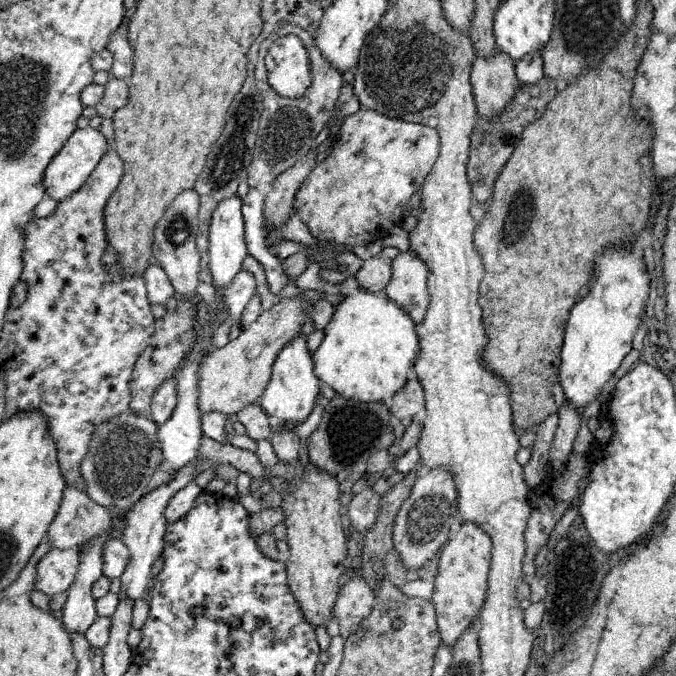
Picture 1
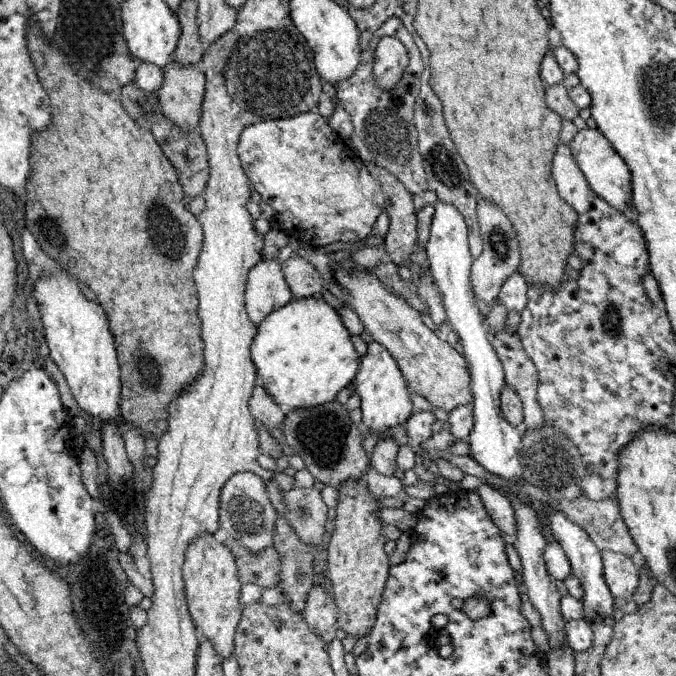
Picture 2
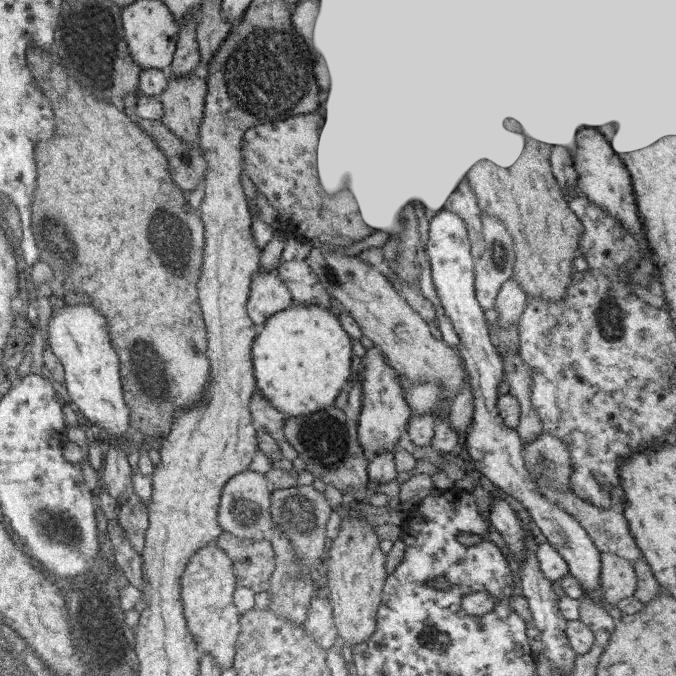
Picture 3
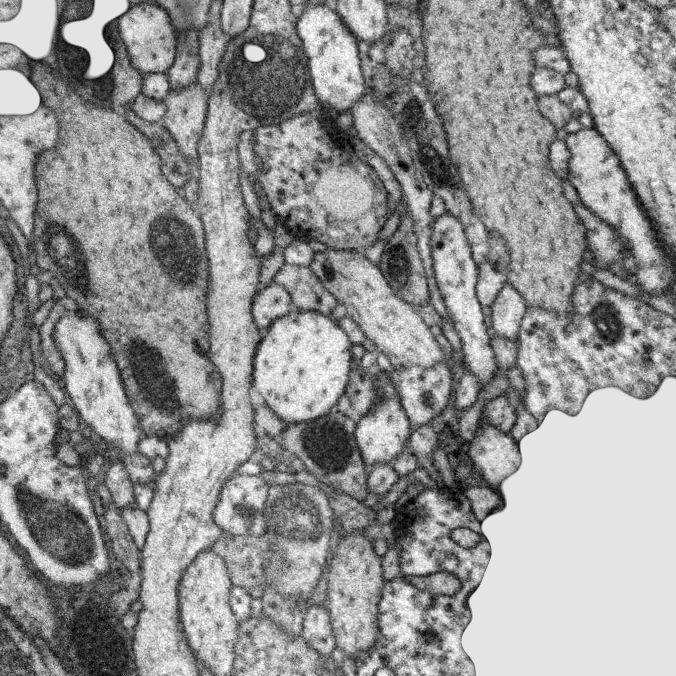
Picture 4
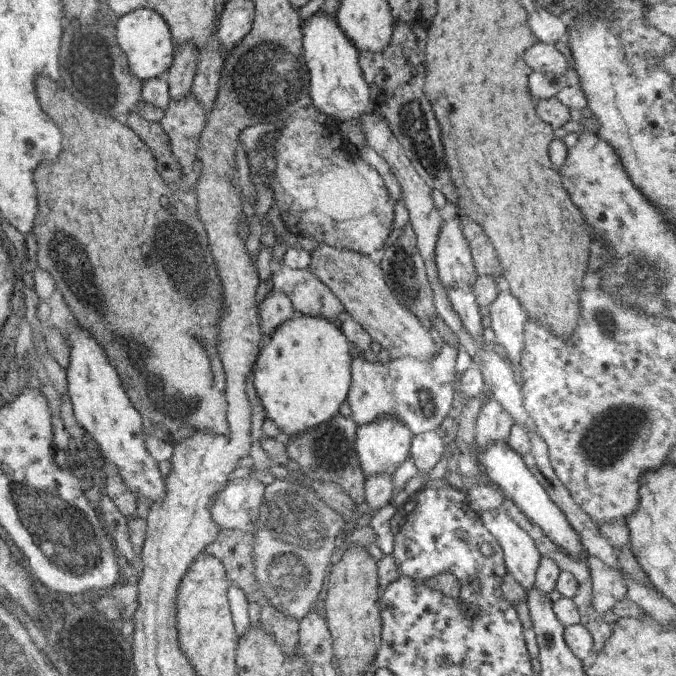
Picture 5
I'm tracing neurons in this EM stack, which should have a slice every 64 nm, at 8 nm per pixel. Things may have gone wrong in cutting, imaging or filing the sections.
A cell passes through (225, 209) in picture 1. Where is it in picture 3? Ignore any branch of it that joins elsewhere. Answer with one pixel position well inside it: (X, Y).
(495, 451)

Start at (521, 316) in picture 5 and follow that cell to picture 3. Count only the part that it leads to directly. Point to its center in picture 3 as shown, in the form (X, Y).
(510, 301)

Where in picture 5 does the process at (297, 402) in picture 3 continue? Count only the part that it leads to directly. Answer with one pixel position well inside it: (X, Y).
(302, 374)

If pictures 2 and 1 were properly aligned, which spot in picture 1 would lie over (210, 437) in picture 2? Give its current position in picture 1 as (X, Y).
(465, 437)

